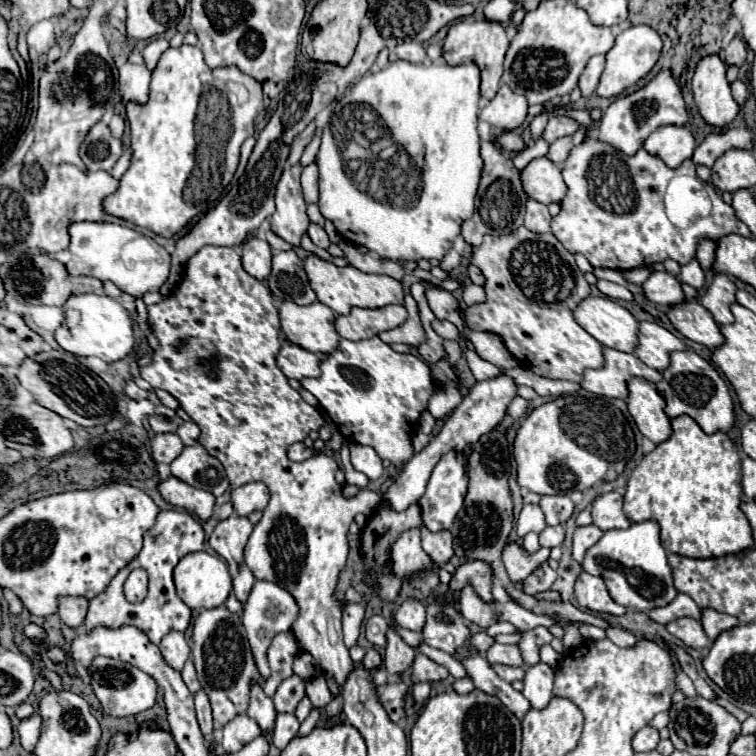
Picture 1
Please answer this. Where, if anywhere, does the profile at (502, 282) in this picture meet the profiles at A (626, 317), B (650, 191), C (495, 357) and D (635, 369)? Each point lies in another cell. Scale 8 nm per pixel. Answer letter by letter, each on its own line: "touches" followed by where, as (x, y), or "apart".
A: touches (581, 326)
B: touches (561, 243)
C: touches (501, 340)
D: touches (594, 368)

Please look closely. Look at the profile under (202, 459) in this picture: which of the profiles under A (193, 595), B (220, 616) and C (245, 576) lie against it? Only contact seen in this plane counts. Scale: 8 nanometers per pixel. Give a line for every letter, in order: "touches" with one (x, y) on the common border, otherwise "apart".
A: apart
B: apart
C: apart

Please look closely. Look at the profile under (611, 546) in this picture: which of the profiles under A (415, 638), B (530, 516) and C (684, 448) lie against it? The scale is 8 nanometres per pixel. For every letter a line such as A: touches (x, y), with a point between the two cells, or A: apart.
A: apart
B: apart
C: touches (659, 530)

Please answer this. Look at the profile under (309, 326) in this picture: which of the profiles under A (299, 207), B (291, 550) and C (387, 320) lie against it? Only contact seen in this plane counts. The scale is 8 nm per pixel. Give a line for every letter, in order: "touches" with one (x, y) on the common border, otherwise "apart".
A: apart
B: touches (280, 320)
C: touches (335, 327)

